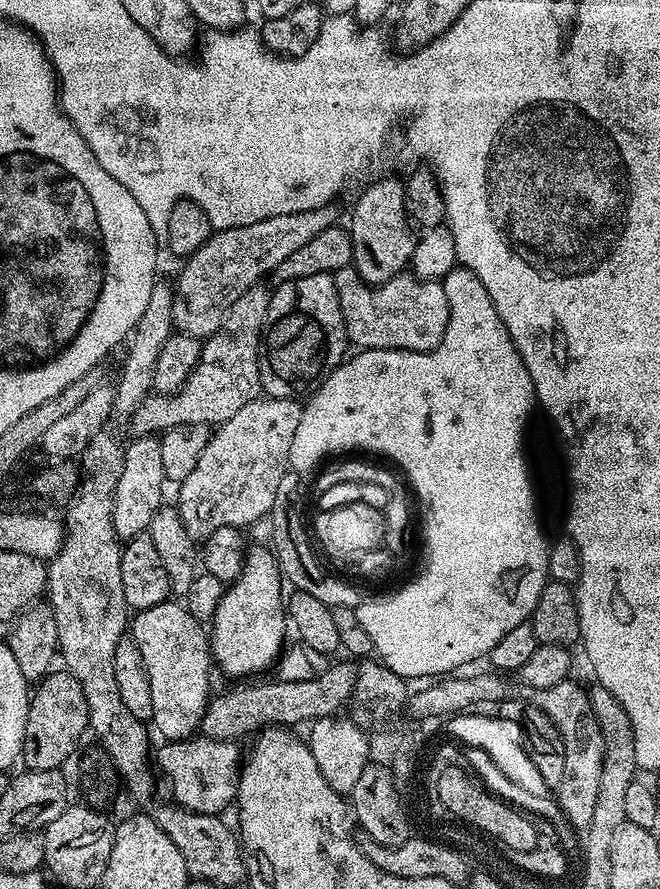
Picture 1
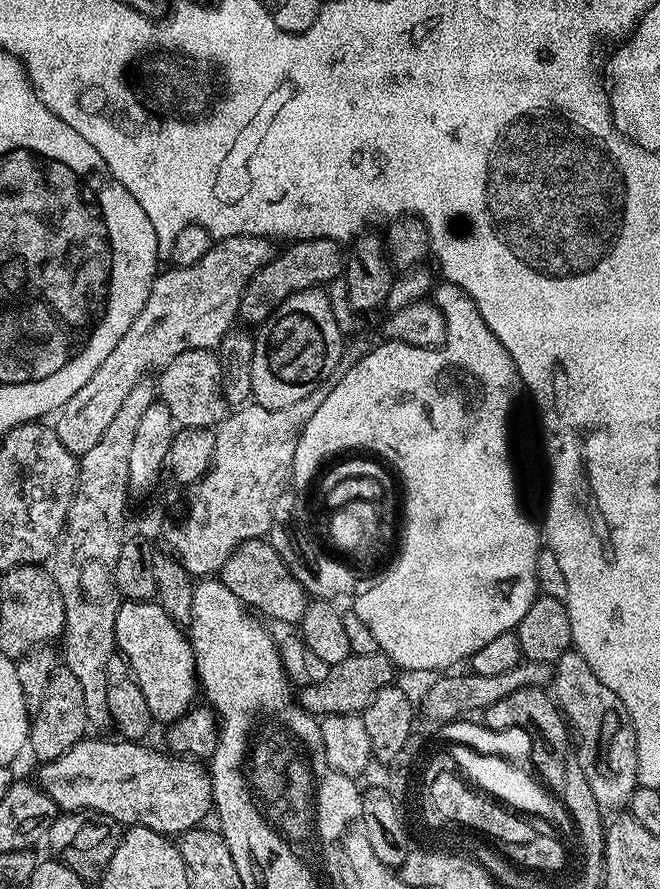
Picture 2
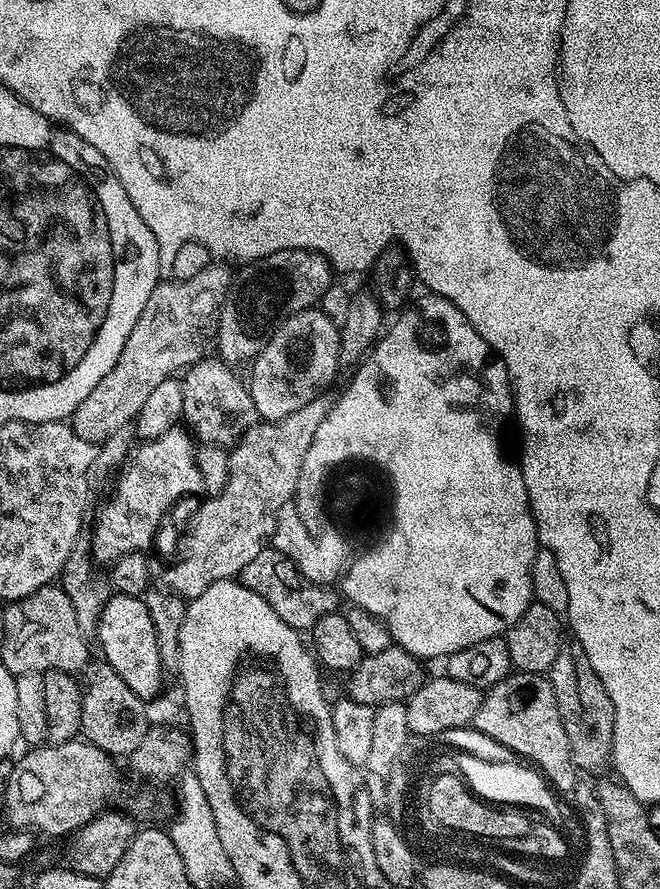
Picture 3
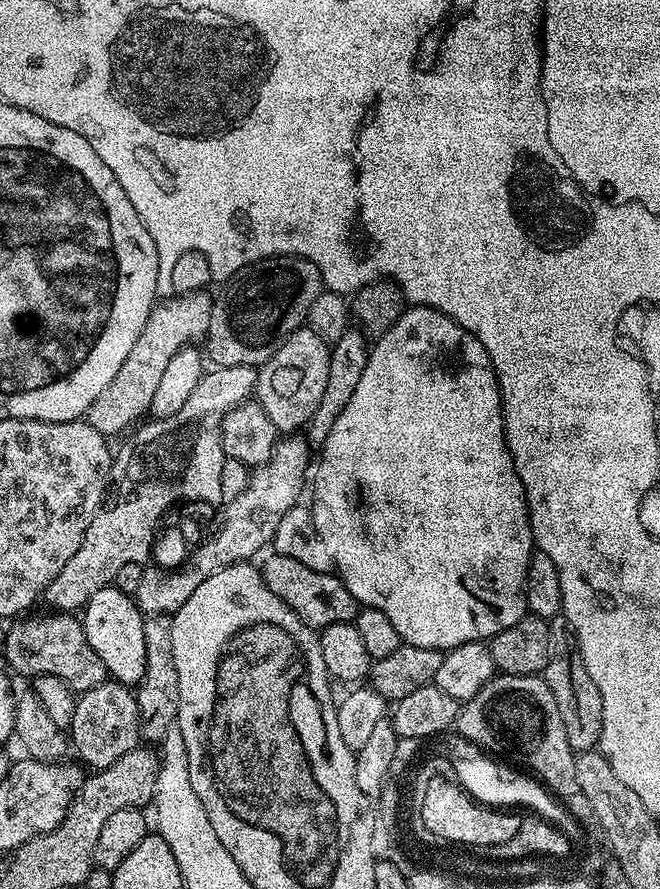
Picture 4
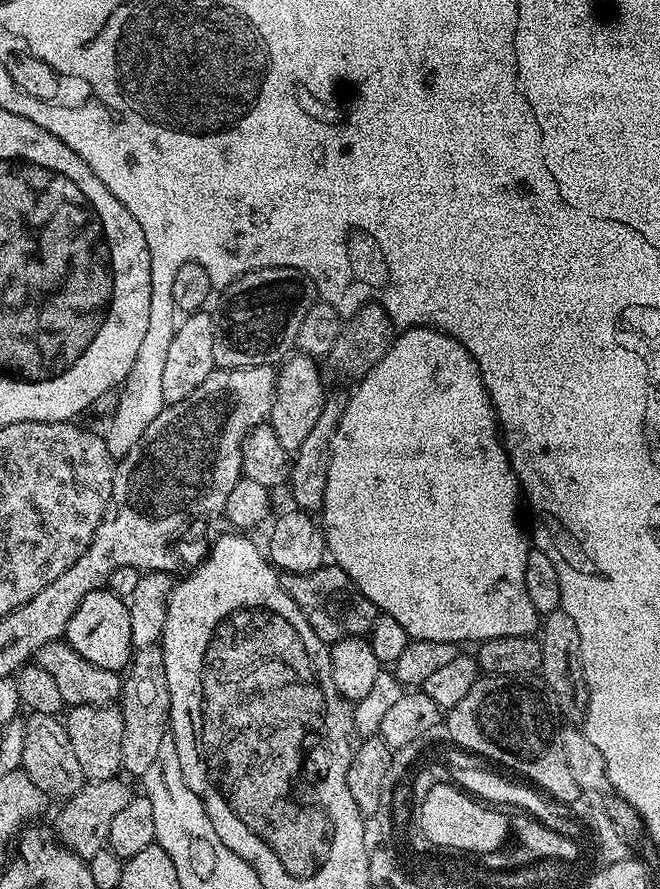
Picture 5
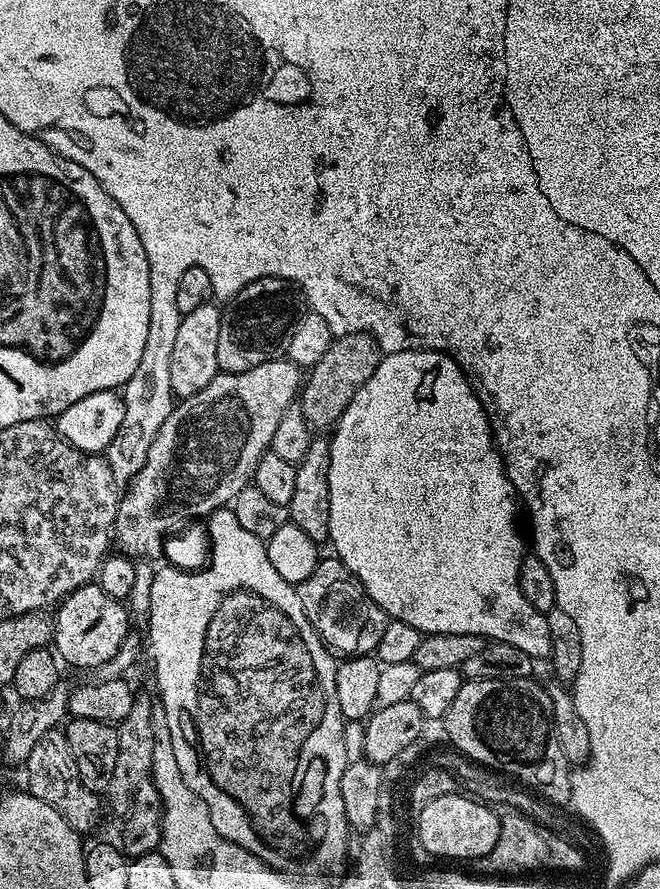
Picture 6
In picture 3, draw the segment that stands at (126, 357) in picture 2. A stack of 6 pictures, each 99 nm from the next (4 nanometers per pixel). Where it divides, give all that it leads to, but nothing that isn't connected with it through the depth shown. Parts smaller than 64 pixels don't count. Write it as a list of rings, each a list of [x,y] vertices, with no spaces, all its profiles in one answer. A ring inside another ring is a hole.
[[[213,262],[206,270],[202,270],[202,274],[197,274],[194,278],[185,280],[168,278],[157,284],[138,322],[134,322],[134,330],[130,330],[130,338],[126,338],[126,346],[122,346],[122,354],[118,354],[114,370],[110,370],[110,374],[106,374],[106,378],[102,378],[102,382],[98,382],[98,386],[94,386],[94,390],[90,390],[90,394],[86,394],[86,398],[82,398],[80,405],[72,411],[70,423],[79,436],[86,438],[92,444],[99,445],[109,440],[115,432],[125,431],[135,421],[138,410],[142,410],[146,397],[160,383],[173,379],[181,370],[191,368],[215,349],[220,308],[224,304],[229,288],[234,284],[233,269],[228,268],[231,267]]]

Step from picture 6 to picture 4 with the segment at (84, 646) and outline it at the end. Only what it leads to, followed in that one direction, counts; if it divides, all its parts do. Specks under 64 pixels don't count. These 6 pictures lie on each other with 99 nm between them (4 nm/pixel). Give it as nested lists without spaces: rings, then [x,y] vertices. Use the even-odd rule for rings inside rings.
[[[109,586],[98,590],[88,599],[82,609],[82,623],[86,642],[94,646],[94,654],[102,658],[109,677],[118,684],[135,686],[140,683],[146,670],[146,630],[145,613],[140,611],[135,599],[129,593]]]

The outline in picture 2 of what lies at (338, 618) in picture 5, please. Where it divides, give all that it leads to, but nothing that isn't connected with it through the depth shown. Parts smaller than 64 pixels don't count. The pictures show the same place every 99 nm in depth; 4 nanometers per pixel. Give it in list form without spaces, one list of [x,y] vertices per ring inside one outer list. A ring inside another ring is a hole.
[[[264,538],[238,546],[234,554],[230,554],[226,566],[222,566],[218,578],[226,590],[232,591],[249,609],[255,610],[261,617],[269,616],[280,624],[299,625],[302,614],[310,603],[310,597],[298,578],[290,574],[286,562],[278,558],[276,551]]]

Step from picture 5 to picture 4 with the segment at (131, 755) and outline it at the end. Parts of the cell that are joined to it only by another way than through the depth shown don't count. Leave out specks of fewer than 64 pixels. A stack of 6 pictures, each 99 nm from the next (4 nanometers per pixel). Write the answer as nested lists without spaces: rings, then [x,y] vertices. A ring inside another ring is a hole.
[[[148,616],[146,630],[146,670],[140,683],[135,685],[134,695],[140,711],[140,731],[145,741],[159,742],[167,732],[173,731],[180,699],[178,698],[178,670],[174,670],[174,638],[172,616]]]

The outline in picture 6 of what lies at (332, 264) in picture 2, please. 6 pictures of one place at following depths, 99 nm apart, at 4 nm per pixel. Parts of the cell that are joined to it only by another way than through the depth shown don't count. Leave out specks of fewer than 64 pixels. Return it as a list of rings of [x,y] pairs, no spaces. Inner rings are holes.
[[[263,276],[238,290],[234,298],[223,305],[218,330],[218,366],[220,372],[241,372],[262,362],[283,357],[288,351],[292,327],[302,311],[298,292],[282,278]]]

